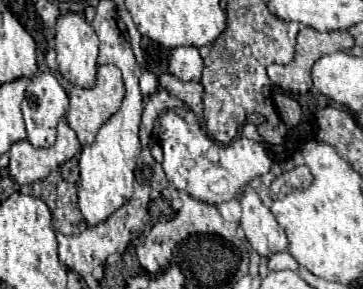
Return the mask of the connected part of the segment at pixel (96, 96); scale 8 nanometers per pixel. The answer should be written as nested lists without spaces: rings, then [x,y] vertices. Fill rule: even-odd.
[[[105,64],[97,68],[97,82],[91,88],[79,88],[79,86],[71,86],[69,88],[69,112],[65,116],[67,124],[75,130],[81,146],[87,146],[93,142],[95,134],[99,132],[99,128],[119,110],[121,100],[123,100],[125,92],[123,92],[123,78],[119,68],[115,68],[113,64]]]

